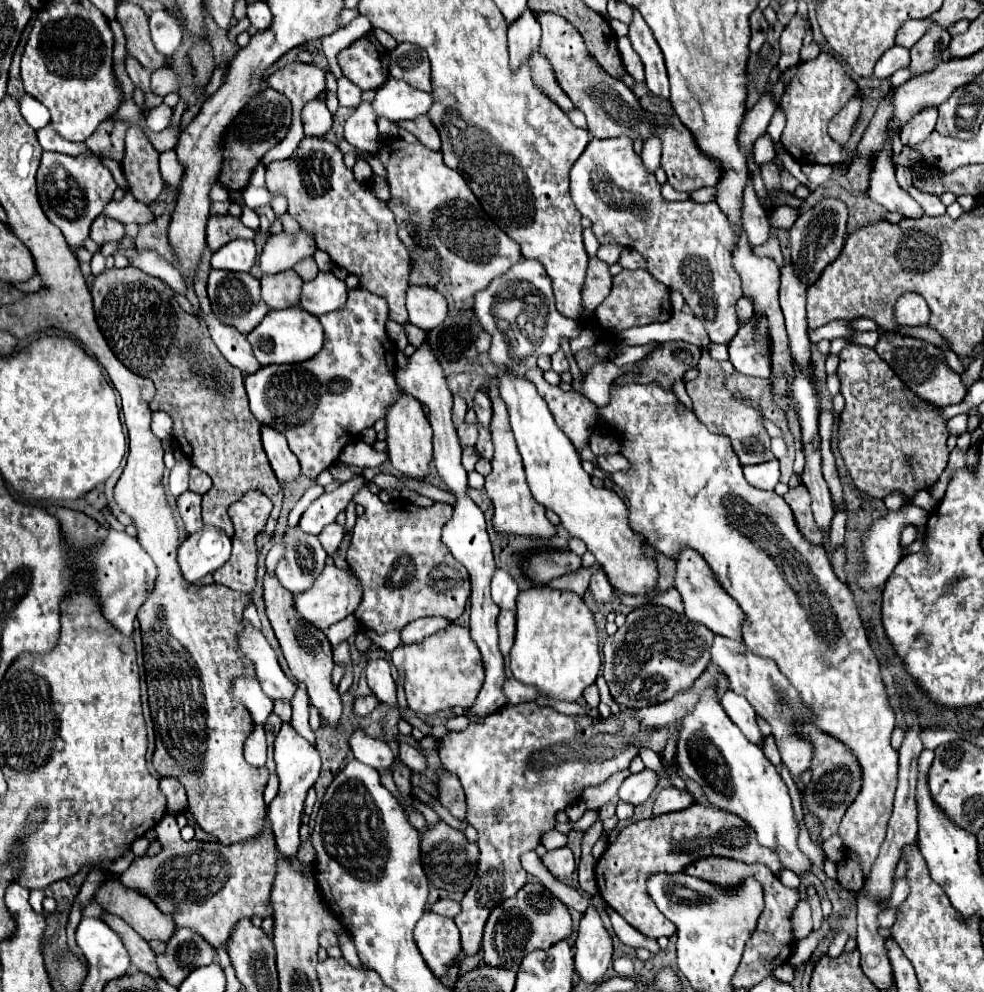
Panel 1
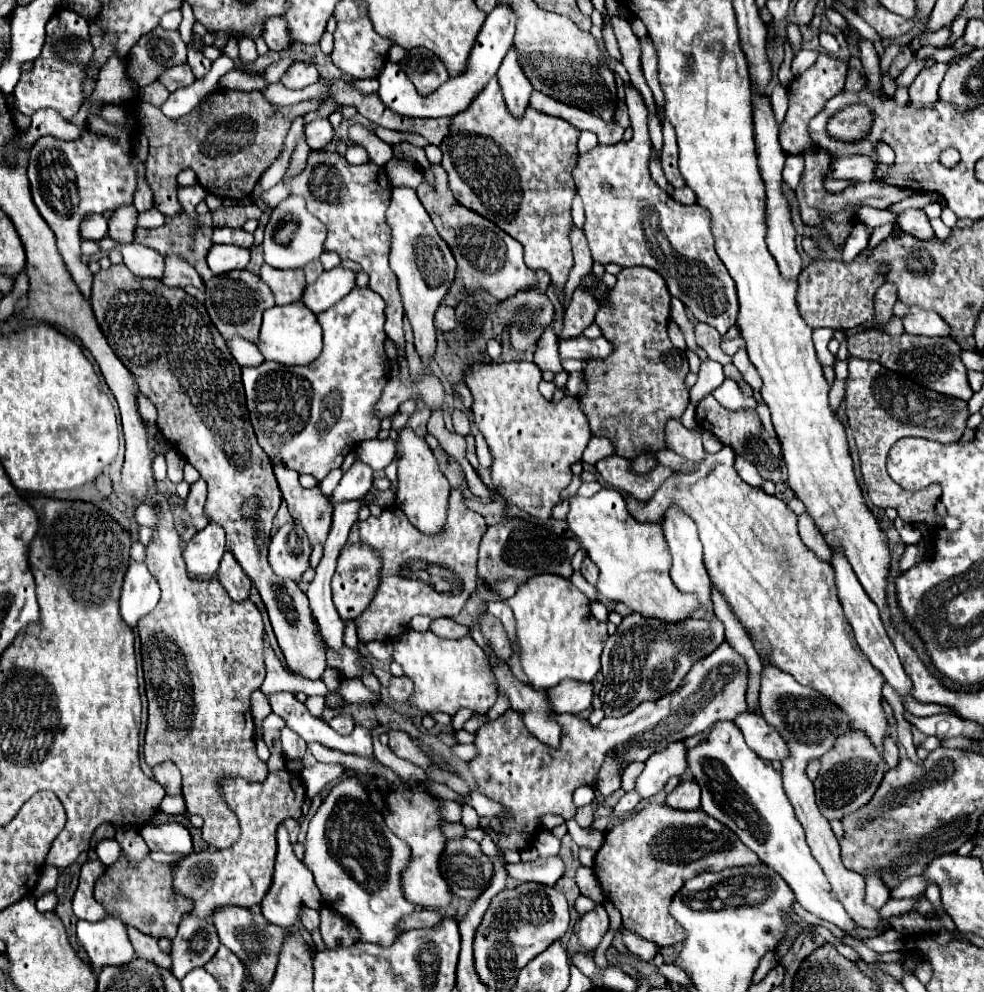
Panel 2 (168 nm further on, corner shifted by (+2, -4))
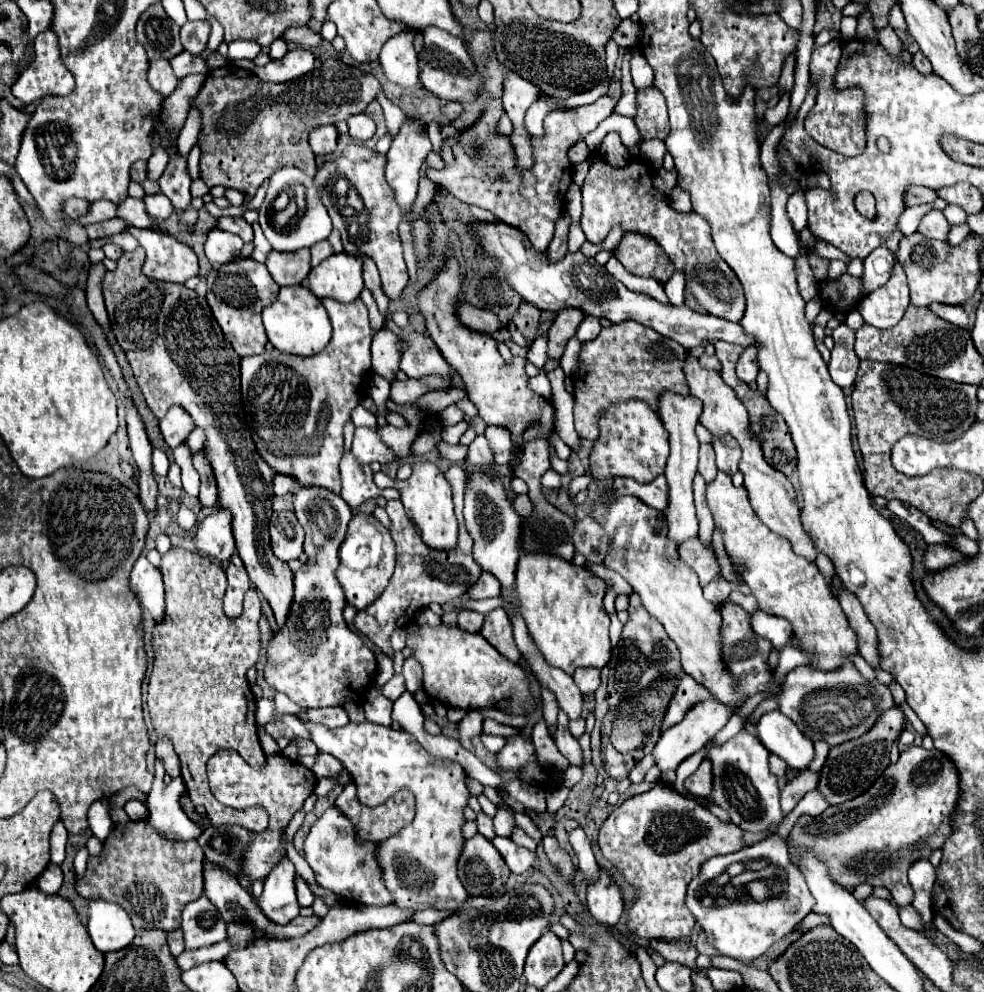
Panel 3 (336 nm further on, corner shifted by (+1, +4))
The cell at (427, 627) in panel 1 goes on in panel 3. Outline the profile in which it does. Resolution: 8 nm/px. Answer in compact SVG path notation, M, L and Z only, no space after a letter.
M462 610L462 612L458 614L458 626L460 626L462 630L468 630L468 632L478 632L482 624L484 624L484 614L480 614L480 612Z

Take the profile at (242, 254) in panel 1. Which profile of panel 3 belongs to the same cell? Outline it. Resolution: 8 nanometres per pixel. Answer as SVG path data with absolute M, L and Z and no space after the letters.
M212 228L206 236L204 250L212 264L228 264L238 258L242 246L244 246L244 242L240 240L240 236Z

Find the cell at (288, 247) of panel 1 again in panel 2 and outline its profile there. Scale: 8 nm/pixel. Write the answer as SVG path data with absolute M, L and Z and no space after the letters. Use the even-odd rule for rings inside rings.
M289 196L285 198L275 210L273 216L265 228L265 240L263 240L263 258L269 266L279 268L279 270L295 270L295 268L303 268L307 262L313 262L319 258L319 254L323 252L323 245L327 236L327 228L323 226L323 222L319 222L315 216L311 216L305 208L305 200L301 196ZM285 218L291 218L297 228L295 232L291 232L289 240L281 240L277 226L283 224Z

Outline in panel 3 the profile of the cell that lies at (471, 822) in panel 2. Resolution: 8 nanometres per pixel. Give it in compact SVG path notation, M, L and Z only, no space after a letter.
M478 814L476 824L478 824L478 832L480 832L484 838L488 838L488 840L496 838L496 832L494 832L492 818L490 818L490 816L486 816L486 814Z

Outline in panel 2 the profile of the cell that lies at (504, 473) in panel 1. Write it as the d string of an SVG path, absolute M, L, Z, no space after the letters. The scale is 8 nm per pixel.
M533 362L473 364L465 376L465 384L475 398L471 408L473 420L493 456L493 490L509 506L549 520L551 508L561 500L561 490L567 488L573 478L571 464L581 462L583 450L593 434L577 398L547 400L537 388L539 382L541 370Z

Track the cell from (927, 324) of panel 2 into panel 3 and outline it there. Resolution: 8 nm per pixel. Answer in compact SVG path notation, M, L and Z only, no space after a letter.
M930 304L932 312L936 316L940 316L942 320L948 320L950 324L956 324L956 326L968 326L968 314L962 306L944 306L944 304Z

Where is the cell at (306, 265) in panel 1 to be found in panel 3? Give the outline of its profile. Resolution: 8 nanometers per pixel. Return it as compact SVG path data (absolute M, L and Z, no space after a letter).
M328 240L316 242L316 246L312 246L310 252L312 252L312 266L318 266L324 258L328 258L328 256L334 254L334 250L332 250L332 246L330 246Z

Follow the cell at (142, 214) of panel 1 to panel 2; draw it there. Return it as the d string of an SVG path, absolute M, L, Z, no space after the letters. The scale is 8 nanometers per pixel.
M155 208L141 212L137 216L137 226L141 226L141 228L159 228L159 226L163 226L163 222L165 222L165 216Z

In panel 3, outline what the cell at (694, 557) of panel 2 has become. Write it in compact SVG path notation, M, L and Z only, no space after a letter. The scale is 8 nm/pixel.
M664 394L664 398L660 398L660 418L664 422L664 428L670 432L670 456L664 472L670 486L670 504L666 510L666 520L668 520L668 536L678 546L688 538L698 536L698 518L696 518L696 508L692 498L692 480L698 466L700 442L696 438L694 428L698 424L700 414L702 414L702 402L694 396L684 398L680 394Z

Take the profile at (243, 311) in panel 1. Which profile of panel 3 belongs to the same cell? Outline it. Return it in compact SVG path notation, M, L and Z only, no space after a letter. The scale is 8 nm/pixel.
M238 258L230 264L210 270L208 278L208 306L220 324L224 338L232 344L238 356L262 354L266 346L266 330L262 324L262 310L276 300L280 286L272 280L264 264L254 262L252 258Z

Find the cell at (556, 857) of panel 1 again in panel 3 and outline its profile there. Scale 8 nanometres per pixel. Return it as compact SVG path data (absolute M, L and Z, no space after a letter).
M496 836L492 840L492 844L498 848L498 852L502 854L504 862L510 868L512 874L524 874L524 872L532 870L532 864L536 860L534 852L530 852L530 850L518 846L518 844L514 844L510 838L500 838L500 836Z

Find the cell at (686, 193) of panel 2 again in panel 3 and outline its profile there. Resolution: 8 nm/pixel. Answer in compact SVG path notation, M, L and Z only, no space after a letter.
M676 186L672 192L670 192L670 206L678 212L690 212L690 194L684 192L680 186Z

